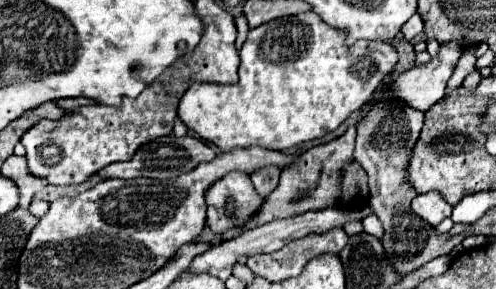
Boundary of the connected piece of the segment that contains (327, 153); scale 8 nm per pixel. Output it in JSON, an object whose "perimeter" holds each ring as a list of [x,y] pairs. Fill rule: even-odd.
{"perimeter":[[[350,126],[340,138],[328,142],[328,144],[320,144],[314,148],[308,148],[304,154],[300,154],[290,166],[286,166],[286,170],[282,170],[280,182],[276,186],[274,192],[270,192],[258,214],[254,214],[246,226],[242,228],[230,228],[222,234],[222,240],[232,240],[234,236],[240,236],[242,232],[278,220],[278,218],[290,218],[290,216],[298,216],[310,210],[322,210],[322,208],[330,208],[336,204],[338,194],[340,194],[340,170],[342,166],[352,158],[354,152],[354,140],[356,140],[356,126]]]}

